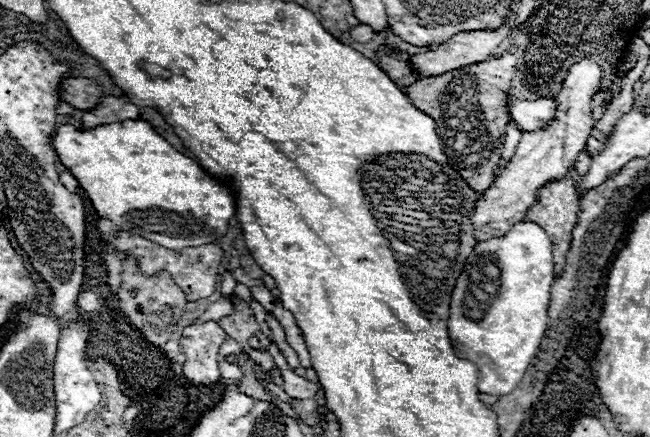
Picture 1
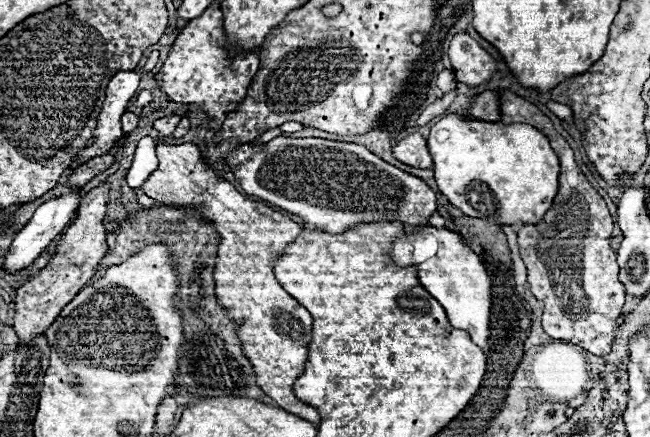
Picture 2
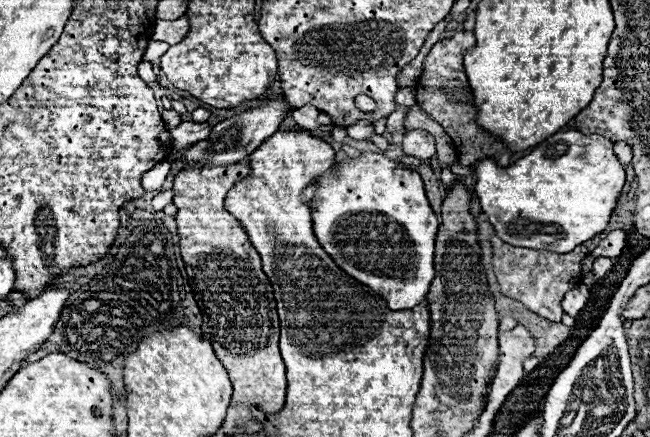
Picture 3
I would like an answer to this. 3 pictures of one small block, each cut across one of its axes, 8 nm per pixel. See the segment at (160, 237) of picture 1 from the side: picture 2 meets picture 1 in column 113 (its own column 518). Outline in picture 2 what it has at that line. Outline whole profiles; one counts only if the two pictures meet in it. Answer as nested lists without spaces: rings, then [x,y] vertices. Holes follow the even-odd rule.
[[[444,114],[432,124],[428,134],[428,148],[434,158],[434,178],[450,204],[464,214],[492,220],[496,224],[536,224],[544,218],[558,190],[560,160],[548,144],[548,138],[530,124],[502,124],[460,118],[458,114]]]

